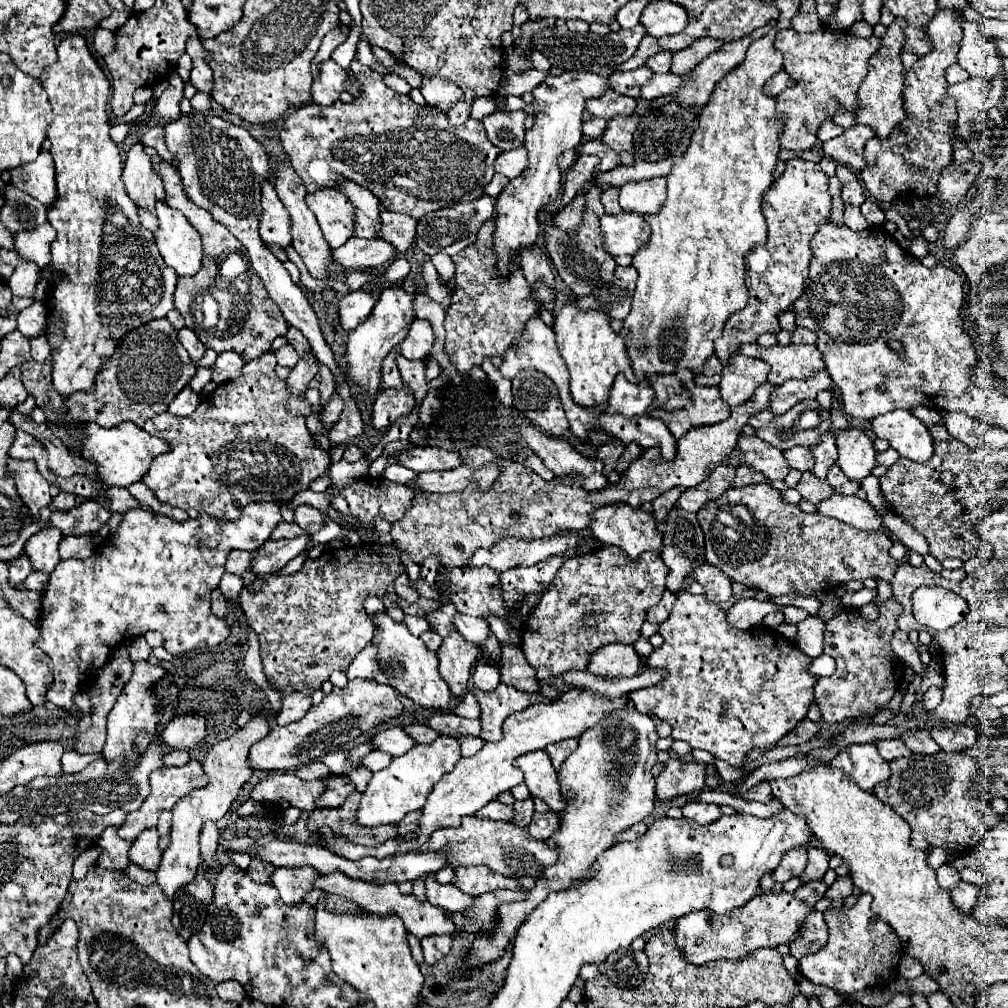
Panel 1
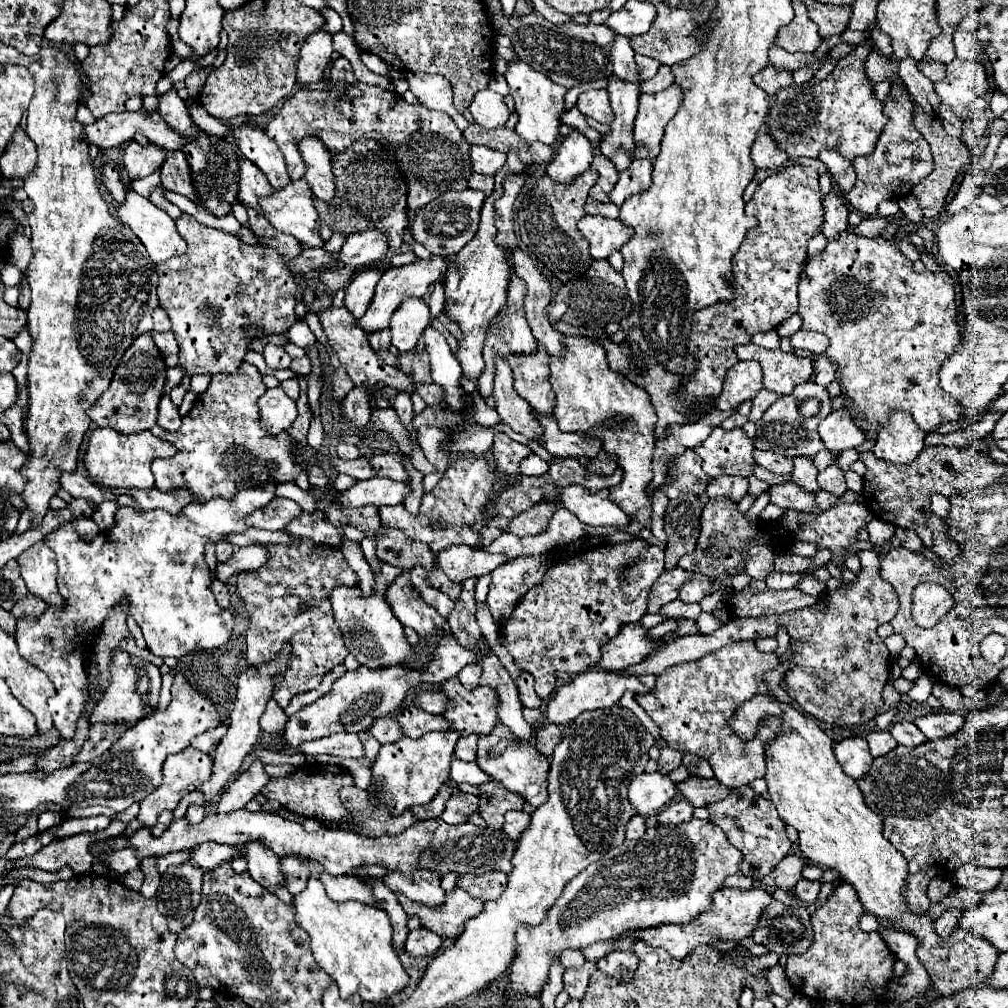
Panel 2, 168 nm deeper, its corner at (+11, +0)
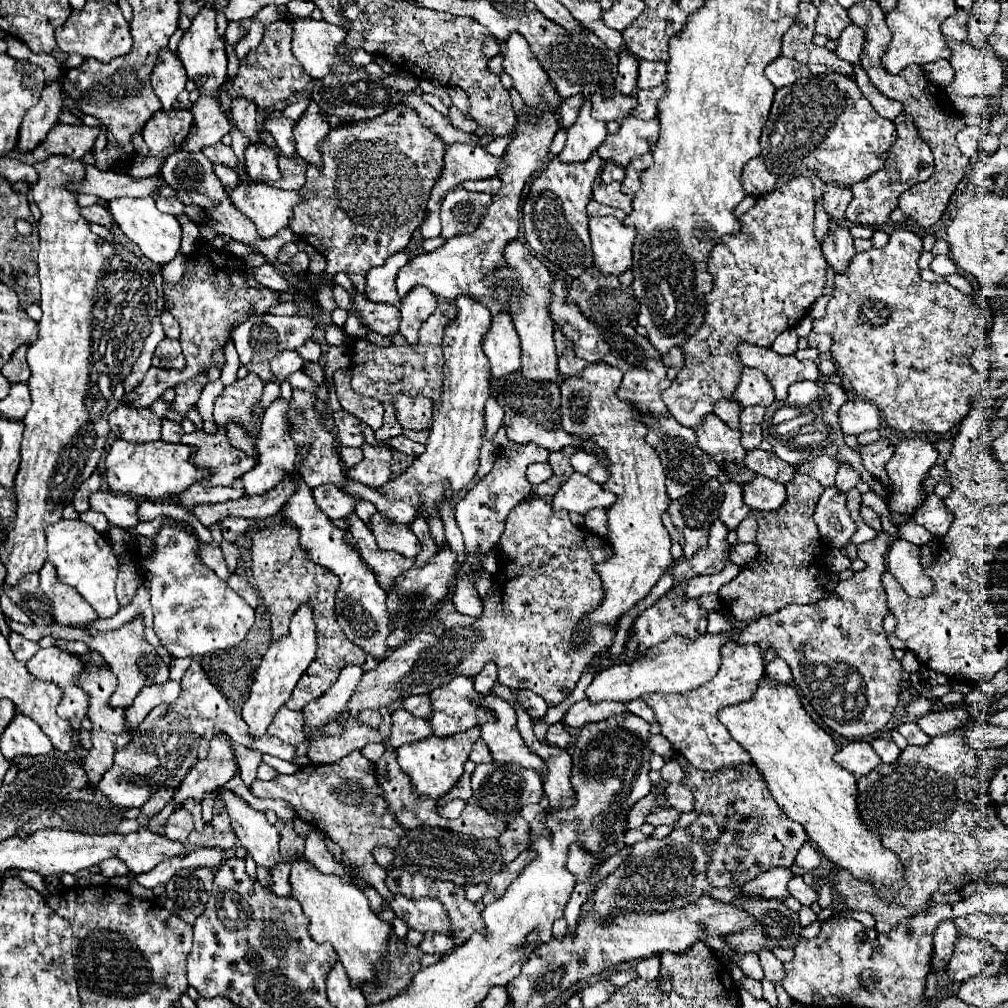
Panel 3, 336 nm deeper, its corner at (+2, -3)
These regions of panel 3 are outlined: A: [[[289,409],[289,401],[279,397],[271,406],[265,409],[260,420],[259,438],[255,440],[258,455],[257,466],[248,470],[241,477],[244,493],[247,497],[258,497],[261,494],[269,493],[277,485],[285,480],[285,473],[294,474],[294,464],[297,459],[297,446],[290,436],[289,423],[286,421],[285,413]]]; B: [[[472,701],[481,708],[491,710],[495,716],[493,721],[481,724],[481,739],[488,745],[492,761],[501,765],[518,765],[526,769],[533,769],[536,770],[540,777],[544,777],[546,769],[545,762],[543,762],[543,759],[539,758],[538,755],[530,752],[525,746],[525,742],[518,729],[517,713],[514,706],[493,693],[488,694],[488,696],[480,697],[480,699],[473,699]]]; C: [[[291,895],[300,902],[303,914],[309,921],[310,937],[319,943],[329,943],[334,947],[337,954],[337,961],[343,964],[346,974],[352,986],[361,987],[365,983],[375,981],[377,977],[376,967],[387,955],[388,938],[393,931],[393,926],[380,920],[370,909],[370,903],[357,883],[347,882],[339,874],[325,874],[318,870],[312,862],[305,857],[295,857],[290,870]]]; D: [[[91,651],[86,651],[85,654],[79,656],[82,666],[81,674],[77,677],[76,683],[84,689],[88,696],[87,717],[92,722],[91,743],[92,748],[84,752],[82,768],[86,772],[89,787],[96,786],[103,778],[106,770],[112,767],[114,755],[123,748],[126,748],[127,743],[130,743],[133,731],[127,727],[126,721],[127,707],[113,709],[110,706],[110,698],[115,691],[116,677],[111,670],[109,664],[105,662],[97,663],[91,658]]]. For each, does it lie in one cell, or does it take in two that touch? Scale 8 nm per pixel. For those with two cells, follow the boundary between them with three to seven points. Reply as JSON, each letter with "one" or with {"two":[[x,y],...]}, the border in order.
{"A":"one","B":"one","C":"one","D":"one"}

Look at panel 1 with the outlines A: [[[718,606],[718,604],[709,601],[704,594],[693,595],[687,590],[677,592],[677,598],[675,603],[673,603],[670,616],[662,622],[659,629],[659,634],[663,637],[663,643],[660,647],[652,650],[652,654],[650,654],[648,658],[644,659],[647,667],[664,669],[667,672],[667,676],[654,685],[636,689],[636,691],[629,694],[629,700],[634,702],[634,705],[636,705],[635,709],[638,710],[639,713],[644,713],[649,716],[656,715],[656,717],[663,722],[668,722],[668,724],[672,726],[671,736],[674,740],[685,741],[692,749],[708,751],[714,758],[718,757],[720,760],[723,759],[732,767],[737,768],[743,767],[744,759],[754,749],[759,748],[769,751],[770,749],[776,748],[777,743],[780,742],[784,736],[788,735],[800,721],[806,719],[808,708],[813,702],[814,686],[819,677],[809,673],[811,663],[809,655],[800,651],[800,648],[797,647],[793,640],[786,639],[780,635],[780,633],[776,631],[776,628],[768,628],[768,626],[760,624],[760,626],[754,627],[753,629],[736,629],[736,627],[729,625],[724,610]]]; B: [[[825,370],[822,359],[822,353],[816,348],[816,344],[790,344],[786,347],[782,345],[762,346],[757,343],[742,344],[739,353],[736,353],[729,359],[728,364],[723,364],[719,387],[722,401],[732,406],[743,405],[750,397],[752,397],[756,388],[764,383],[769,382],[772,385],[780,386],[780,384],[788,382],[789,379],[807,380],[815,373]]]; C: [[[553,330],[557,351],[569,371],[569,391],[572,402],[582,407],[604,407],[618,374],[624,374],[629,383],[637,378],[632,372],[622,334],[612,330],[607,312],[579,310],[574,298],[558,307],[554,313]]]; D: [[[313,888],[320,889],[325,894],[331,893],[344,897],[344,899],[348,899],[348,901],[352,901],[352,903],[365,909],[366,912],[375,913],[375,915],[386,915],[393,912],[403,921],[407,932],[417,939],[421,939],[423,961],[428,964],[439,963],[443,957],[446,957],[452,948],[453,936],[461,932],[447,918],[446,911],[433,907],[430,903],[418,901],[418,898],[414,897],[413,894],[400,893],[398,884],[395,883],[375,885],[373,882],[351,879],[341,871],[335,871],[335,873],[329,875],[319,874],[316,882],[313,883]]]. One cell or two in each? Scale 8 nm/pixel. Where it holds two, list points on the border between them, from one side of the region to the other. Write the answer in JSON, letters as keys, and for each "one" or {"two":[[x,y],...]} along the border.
{"A":"one","B":{"two":[[739,353],[764,360],[769,366],[766,377],[768,381]]},"C":"one","D":{"two":[[452,936],[446,933],[430,934],[421,939]]}}

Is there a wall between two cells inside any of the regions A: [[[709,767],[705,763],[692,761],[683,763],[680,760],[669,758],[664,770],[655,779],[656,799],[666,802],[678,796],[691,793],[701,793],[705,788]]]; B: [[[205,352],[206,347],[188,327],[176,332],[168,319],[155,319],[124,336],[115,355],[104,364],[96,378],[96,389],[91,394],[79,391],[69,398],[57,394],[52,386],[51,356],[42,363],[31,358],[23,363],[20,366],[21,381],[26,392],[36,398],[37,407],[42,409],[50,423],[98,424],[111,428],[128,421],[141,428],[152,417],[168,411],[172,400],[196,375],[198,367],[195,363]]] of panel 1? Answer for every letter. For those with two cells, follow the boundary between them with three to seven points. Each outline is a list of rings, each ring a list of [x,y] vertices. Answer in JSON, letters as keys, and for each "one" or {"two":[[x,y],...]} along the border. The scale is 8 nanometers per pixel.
{"A":"one","B":{"two":[[177,332],[176,336],[179,342],[194,363]]}}

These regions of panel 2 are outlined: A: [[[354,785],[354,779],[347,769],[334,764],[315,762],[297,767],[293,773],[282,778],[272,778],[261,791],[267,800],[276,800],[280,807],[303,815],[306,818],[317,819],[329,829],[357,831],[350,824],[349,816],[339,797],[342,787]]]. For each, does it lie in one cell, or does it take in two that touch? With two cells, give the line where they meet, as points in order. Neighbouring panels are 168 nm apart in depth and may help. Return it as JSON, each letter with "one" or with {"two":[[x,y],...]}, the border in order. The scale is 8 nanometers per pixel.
{"A":"one"}

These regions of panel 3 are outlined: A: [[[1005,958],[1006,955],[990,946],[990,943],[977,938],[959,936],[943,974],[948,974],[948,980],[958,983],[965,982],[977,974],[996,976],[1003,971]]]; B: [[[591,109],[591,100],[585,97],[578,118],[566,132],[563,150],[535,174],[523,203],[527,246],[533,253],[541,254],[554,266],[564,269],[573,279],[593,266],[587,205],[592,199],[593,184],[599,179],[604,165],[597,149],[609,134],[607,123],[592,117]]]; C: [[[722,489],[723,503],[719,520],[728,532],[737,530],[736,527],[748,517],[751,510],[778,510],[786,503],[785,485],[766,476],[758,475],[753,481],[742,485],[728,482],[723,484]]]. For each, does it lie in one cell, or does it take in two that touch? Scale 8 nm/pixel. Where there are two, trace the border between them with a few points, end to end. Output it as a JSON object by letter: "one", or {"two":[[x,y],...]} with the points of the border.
{"A":"one","B":{"two":[[596,151],[583,161],[562,161],[556,157]]},"C":{"two":[[742,485],[741,498],[751,509]]}}

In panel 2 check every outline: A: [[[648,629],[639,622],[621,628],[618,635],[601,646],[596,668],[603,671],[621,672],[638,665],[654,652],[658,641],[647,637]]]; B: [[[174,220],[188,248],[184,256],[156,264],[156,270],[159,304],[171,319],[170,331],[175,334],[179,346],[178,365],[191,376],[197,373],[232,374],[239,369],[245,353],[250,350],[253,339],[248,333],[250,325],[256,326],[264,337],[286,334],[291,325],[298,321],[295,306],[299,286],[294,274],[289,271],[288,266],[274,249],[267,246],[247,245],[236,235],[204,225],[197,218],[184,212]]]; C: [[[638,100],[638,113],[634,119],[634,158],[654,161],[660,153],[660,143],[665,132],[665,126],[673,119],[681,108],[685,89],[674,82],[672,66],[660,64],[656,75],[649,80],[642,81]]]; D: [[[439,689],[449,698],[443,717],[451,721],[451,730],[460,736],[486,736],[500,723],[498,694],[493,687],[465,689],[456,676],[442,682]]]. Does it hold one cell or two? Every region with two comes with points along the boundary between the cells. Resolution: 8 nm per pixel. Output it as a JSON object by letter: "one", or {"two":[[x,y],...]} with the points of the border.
{"A":"one","B":"one","C":{"two":[[673,81],[669,86],[656,93],[640,93]]},"D":"one"}

